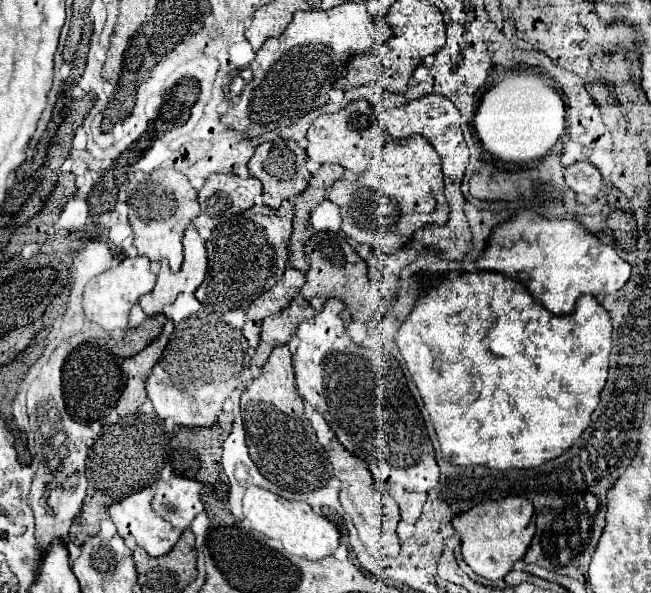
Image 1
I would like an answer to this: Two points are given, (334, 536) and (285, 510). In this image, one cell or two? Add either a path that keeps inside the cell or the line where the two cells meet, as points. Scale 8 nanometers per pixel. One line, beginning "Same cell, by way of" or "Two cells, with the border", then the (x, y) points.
Same cell, by way of (309, 521)

